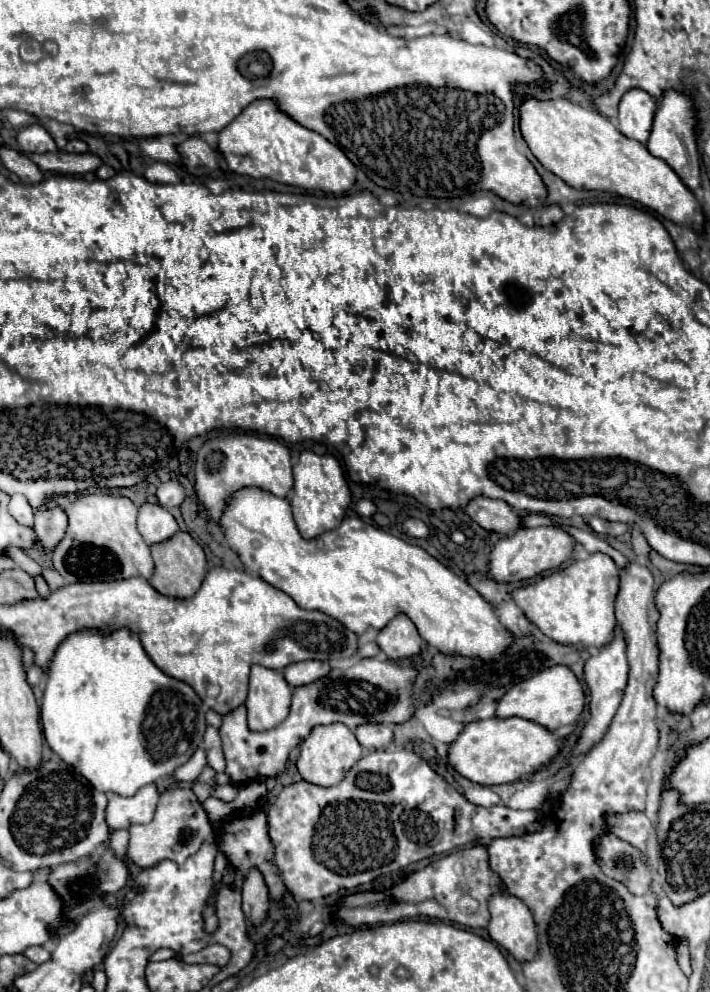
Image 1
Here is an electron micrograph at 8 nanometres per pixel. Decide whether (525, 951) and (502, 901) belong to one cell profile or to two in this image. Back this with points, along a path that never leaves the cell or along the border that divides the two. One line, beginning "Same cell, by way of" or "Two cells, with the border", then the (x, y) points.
Same cell, by way of (527, 942)

